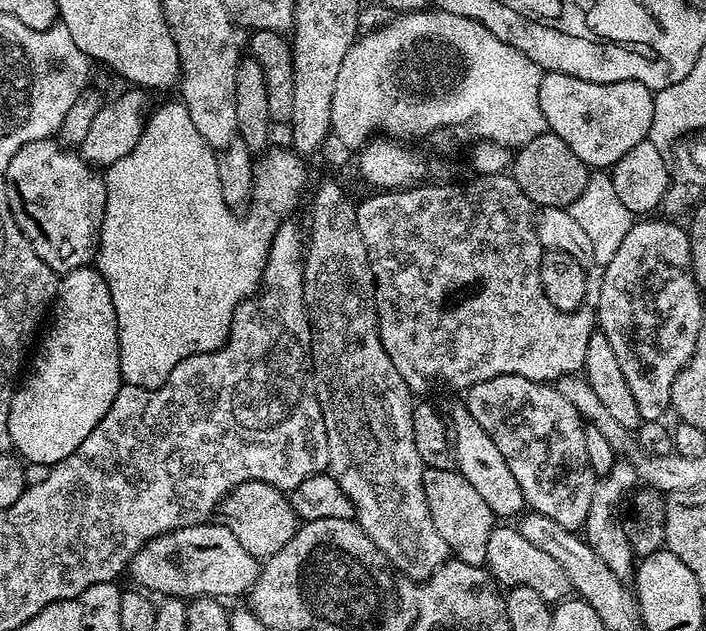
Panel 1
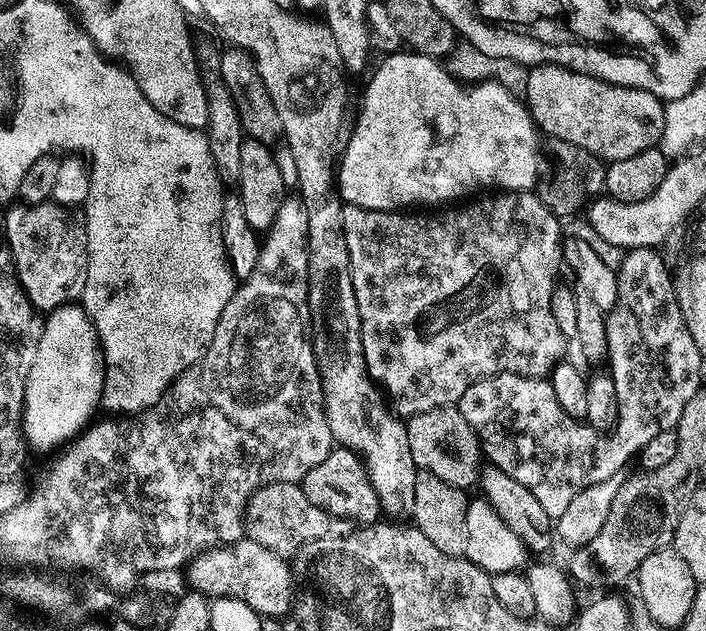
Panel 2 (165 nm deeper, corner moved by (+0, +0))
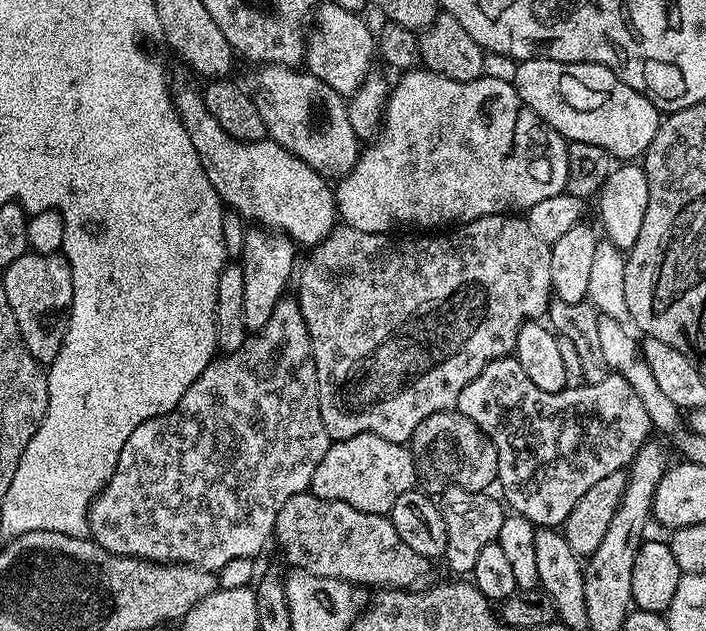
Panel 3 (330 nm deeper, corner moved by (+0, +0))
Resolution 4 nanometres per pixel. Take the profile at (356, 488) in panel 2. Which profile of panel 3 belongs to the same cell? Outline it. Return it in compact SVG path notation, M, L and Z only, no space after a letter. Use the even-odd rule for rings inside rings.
M363 432L354 438L329 443L322 462L318 462L318 466L312 475L310 491L323 500L346 502L363 512L388 514L391 513L394 502L398 502L398 498L402 498L402 494L413 491L416 483L416 467L414 466L411 447L398 442L390 442L378 434Z

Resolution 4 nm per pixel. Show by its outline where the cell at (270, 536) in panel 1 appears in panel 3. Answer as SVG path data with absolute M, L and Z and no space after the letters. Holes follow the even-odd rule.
M310 490L294 494L278 510L274 544L280 547L280 552L292 563L293 569L309 572L322 578L347 580L353 586L359 584L380 584L386 590L412 590L423 585L428 576L429 557L418 554L398 538L398 530L394 530L391 519L378 512L363 512L346 502L323 500Z

